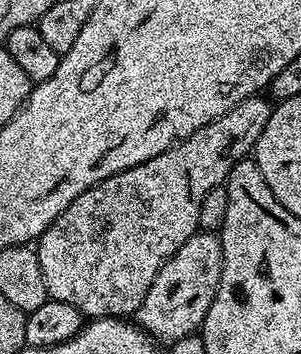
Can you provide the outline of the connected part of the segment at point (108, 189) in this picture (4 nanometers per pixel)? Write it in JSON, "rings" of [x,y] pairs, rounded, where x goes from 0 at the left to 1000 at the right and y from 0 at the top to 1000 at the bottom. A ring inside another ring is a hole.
{"rings":[[[880,268],[811,277],[811,288],[731,322],[724,339],[691,345],[691,356],[651,367],[621,395],[545,424],[545,435],[518,435],[518,446],[492,446],[492,458],[439,469],[279,537],[279,548],[243,565],[120,681],[156,839],[252,864],[286,898],[442,895],[465,853],[478,853],[478,831],[492,831],[492,808],[505,808],[505,785],[518,785],[532,751],[661,653],[664,571],[678,571],[708,531],[748,523],[784,458],[841,432],[864,379],[877,379],[877,356],[890,356],[900,314],[900,285]]]}

